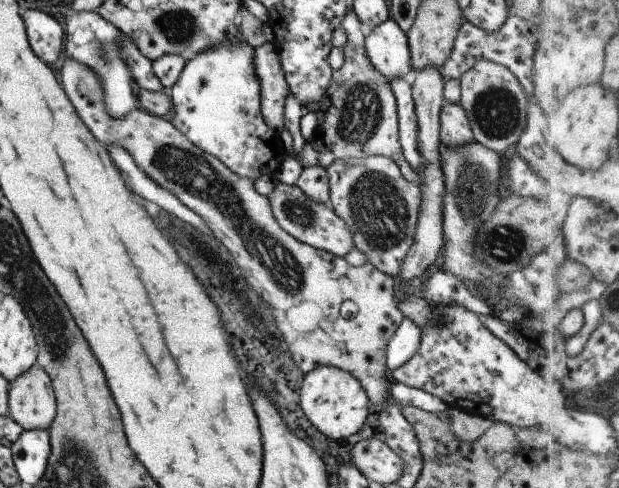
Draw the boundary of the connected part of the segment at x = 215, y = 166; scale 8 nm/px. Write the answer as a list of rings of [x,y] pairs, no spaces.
[[[64,60],[60,68],[60,86],[66,92],[70,104],[76,108],[80,120],[86,124],[88,132],[100,144],[116,144],[124,148],[136,166],[160,188],[170,192],[186,208],[196,212],[212,230],[216,240],[234,256],[240,276],[264,304],[270,308],[274,316],[277,330],[282,332],[286,346],[290,348],[292,360],[298,364],[302,372],[310,372],[318,366],[334,366],[352,376],[360,382],[370,410],[377,411],[388,401],[389,372],[384,364],[384,350],[386,344],[403,320],[400,310],[396,308],[392,286],[394,282],[390,276],[375,270],[370,264],[352,267],[343,257],[333,256],[312,246],[298,242],[278,226],[270,212],[267,196],[260,196],[254,190],[253,182],[245,177],[233,174],[214,156],[206,154],[200,148],[194,147],[174,126],[168,118],[150,116],[142,110],[134,108],[122,118],[110,118],[102,104],[102,82],[90,68],[78,64],[74,60]]]

